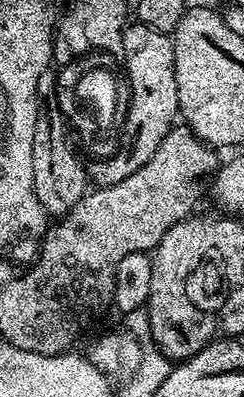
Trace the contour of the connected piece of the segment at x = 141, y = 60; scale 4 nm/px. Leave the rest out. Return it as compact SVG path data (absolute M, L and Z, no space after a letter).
M137 21L131 22L122 35L123 60L126 75L130 78L128 106L120 127L120 142L114 154L106 159L106 171L98 175L98 187L111 187L124 181L124 177L132 177L132 173L136 173L136 169L140 169L153 157L156 149L160 149L164 137L171 127L175 126L180 115L174 72L173 38Z

